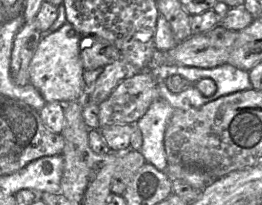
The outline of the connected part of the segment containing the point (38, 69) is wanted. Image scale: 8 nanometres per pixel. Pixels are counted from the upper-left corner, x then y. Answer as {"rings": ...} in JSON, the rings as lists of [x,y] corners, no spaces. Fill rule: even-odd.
{"rings":[[[65,23],[57,31],[41,38],[30,63],[29,80],[47,103],[65,104],[73,100],[85,100],[87,86],[80,58],[80,38],[81,34],[70,23]]]}

